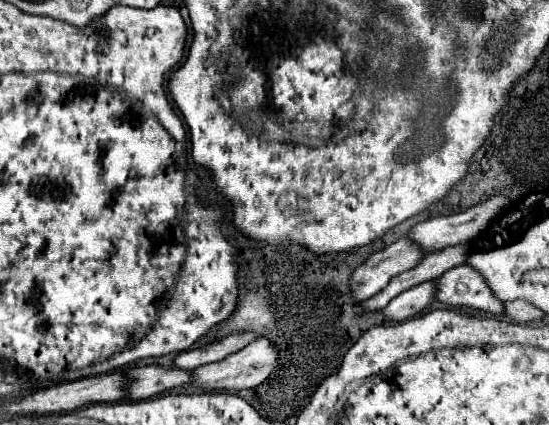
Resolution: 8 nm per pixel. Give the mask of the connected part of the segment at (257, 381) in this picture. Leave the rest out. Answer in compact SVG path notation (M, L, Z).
M259 337L251 345L247 345L245 349L237 351L237 355L229 355L223 361L197 367L193 371L195 373L195 385L199 385L203 389L233 389L233 391L251 389L251 387L261 385L273 373L273 369L277 367L277 361L279 361L277 347L269 339Z

